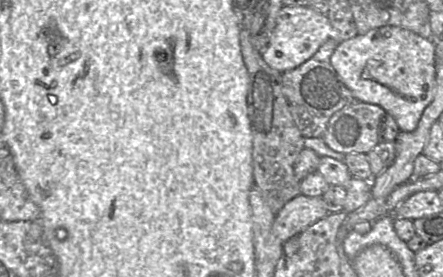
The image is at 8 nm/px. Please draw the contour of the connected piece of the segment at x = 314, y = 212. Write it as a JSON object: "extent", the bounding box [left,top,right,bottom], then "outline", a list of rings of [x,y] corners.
{"extent":[271,194,328,243],"outline":[[[300,194],[288,201],[276,214],[271,231],[284,243],[328,214],[322,196],[308,197]]]}

